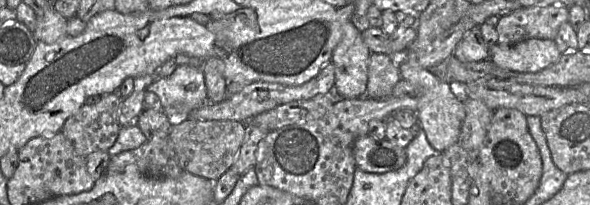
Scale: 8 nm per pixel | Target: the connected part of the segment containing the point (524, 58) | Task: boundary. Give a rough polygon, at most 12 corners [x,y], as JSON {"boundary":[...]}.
{"boundary":[[528,39],[490,47],[504,70],[539,72],[561,57],[556,42]]}

